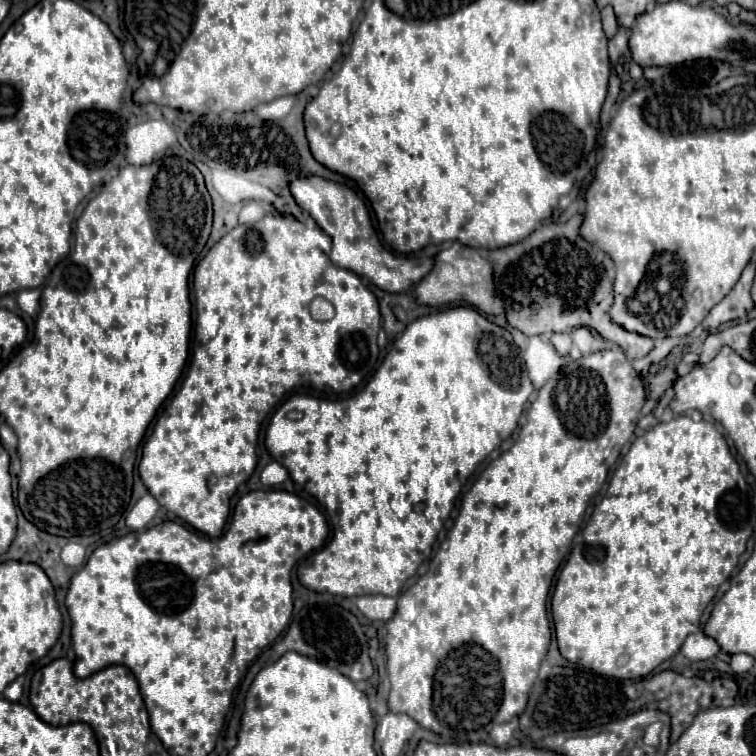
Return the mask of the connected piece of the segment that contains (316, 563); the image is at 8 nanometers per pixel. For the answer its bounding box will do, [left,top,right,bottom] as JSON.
[265,306,533,596]

